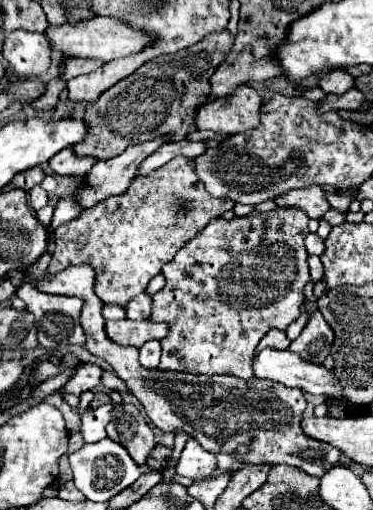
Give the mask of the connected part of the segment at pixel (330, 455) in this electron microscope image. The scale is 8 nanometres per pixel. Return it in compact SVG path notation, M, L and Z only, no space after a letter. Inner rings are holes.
M87 264L81 266L69 266L63 272L57 274L45 274L45 278L41 278L35 286L39 292L47 292L47 294L61 294L61 296L77 296L85 302L83 310L81 310L81 326L85 330L87 342L85 348L103 358L107 364L111 364L111 368L115 370L115 374L131 388L133 396L143 404L147 416L151 418L151 422L163 430L163 432L177 432L183 430L187 432L191 438L195 438L207 452L225 452L225 454L233 454L237 452L239 446L247 446L249 452L243 458L245 464L289 464L295 466L311 476L321 478L323 472L327 472L329 468L339 464L341 458L341 450L313 440L309 436L303 434L301 430L301 416L303 410L307 406L305 402L305 394L297 388L285 388L283 384L277 384L273 380L261 380L261 378L253 378L247 380L247 386L213 386L213 388L203 388L203 390L189 390L189 380L187 386L181 386L181 380L177 380L177 372L161 372L161 370L145 370L139 364L139 350L137 348L121 348L119 344L113 344L111 340L107 340L105 336L105 318L101 316L101 308L103 302L101 298L95 294L95 272L93 268L89 268Z

